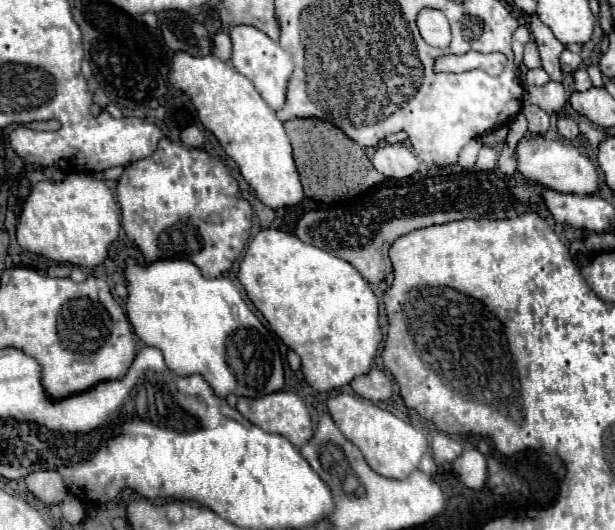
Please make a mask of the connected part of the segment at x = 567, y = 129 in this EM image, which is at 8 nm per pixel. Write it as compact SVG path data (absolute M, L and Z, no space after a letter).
M560 115L556 127L558 127L558 133L560 133L564 139L568 139L568 141L580 137L580 129L578 129L576 121L574 121L572 117L568 117L568 115Z

